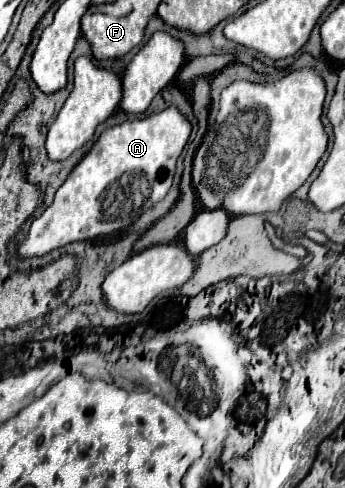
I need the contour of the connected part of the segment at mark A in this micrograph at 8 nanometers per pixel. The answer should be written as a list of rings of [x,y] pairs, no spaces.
[[[176,106],[164,108],[162,112],[142,120],[128,120],[118,126],[106,128],[94,142],[90,152],[72,168],[64,184],[58,188],[54,202],[38,218],[34,218],[24,240],[16,244],[18,258],[26,260],[44,256],[50,250],[62,248],[70,242],[92,240],[96,236],[120,230],[120,226],[114,222],[102,222],[100,196],[108,190],[112,182],[116,182],[126,172],[144,172],[152,186],[150,202],[156,204],[158,200],[162,200],[172,186],[172,178],[176,172],[176,158],[186,146],[190,132],[192,132],[190,122],[180,114],[180,110],[176,110]]]

